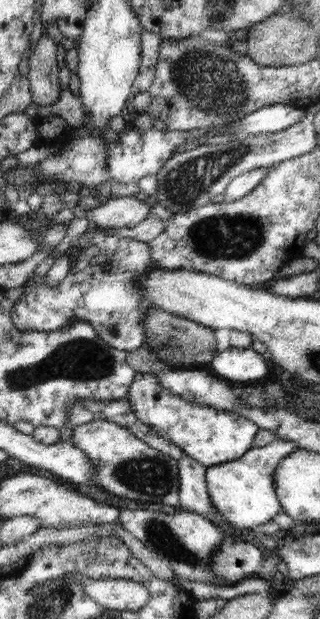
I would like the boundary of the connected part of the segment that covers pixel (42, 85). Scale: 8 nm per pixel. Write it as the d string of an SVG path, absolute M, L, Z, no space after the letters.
M46 33L41 34L29 61L28 78L32 101L38 105L53 105L60 97L58 49Z

